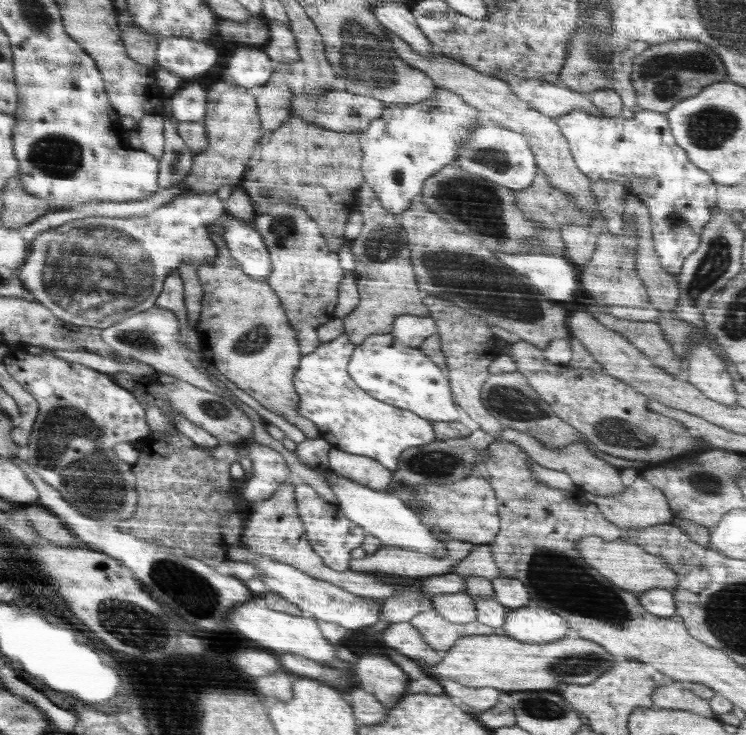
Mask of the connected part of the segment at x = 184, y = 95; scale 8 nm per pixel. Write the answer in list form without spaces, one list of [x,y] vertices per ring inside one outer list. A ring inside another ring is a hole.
[[[188,84],[171,96],[175,118],[179,121],[201,121],[206,115],[207,88],[200,84]]]

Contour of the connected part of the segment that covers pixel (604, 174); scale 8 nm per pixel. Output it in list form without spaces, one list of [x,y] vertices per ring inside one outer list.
[[[576,109],[553,119],[567,137],[580,172],[587,174],[591,180],[611,180],[627,184],[630,194],[637,196],[646,205],[653,245],[661,268],[674,276],[681,273],[684,259],[698,248],[703,228],[712,218],[713,206],[717,204],[718,185],[705,170],[694,166],[686,151],[676,144],[666,113],[642,109],[632,118],[625,119],[622,116],[597,117]]]

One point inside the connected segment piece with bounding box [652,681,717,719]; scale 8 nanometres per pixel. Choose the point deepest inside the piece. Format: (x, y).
(674, 695)

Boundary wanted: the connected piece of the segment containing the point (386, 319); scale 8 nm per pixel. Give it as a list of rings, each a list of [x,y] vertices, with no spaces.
[[[366,182],[360,187],[358,212],[362,215],[363,226],[359,236],[350,242],[350,248],[356,259],[356,285],[358,286],[358,295],[360,303],[350,314],[343,316],[343,328],[346,335],[350,338],[352,344],[362,344],[368,336],[372,334],[391,333],[394,328],[394,322],[400,316],[429,316],[430,310],[427,304],[420,298],[419,280],[416,280],[415,266],[410,264],[411,249],[407,241],[407,231],[403,228],[394,212],[388,212],[386,207],[379,200],[377,193],[370,188]]]

